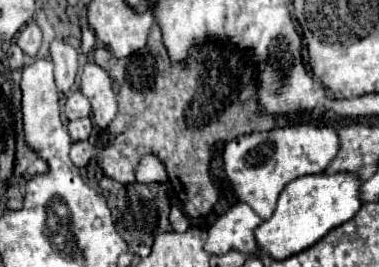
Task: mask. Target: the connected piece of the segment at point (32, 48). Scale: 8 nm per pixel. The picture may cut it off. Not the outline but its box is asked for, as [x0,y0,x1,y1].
[16,21,42,57]

